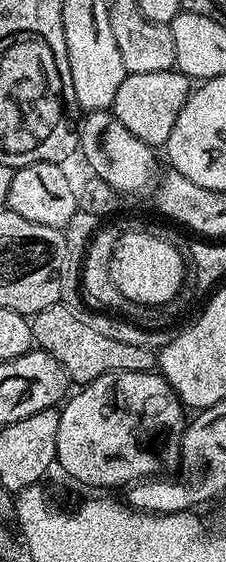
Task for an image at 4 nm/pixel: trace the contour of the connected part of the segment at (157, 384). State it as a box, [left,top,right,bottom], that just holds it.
[55,372,186,491]

